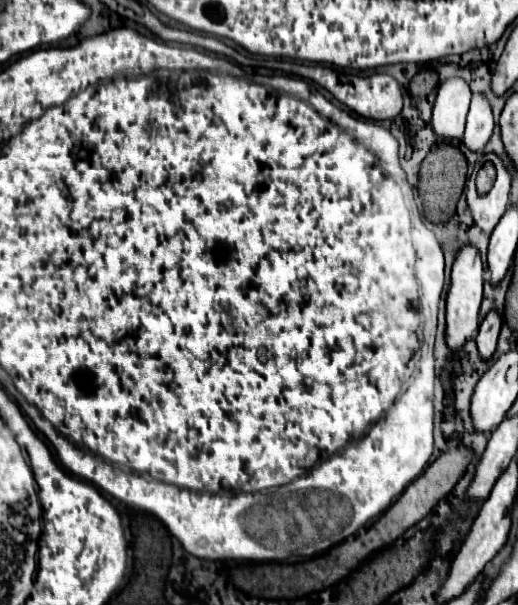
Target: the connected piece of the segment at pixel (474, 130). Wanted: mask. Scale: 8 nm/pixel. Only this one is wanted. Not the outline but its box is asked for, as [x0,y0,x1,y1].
[462,94,494,152]

